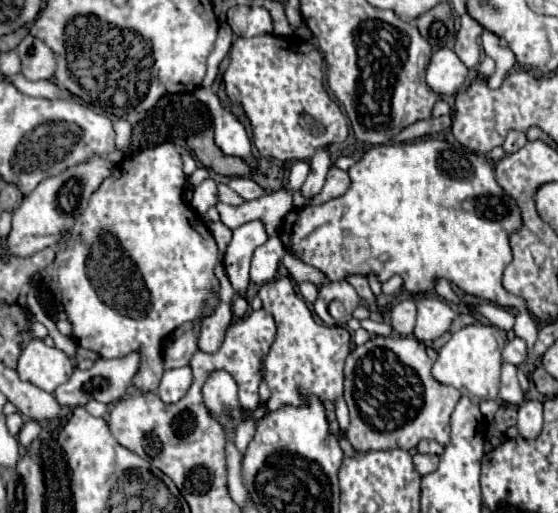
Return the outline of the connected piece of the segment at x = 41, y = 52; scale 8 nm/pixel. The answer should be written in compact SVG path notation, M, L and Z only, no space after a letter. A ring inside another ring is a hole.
M26 34L18 44L16 52L22 60L20 74L24 78L36 82L36 80L50 80L54 76L54 70L56 70L54 52L36 36Z

